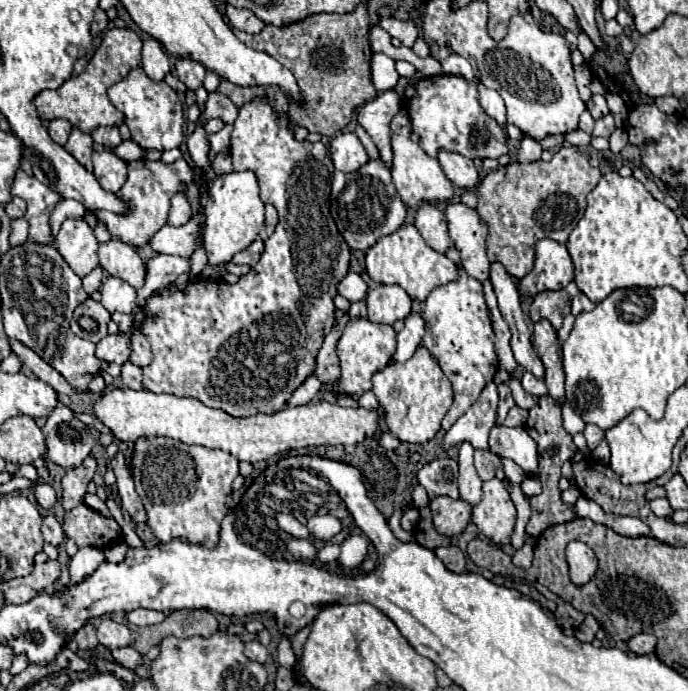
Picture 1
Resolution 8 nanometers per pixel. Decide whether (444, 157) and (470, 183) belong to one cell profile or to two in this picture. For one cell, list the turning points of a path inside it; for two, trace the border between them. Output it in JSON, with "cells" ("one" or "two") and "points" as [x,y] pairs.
{"cells":"one","points":[[456,171]]}

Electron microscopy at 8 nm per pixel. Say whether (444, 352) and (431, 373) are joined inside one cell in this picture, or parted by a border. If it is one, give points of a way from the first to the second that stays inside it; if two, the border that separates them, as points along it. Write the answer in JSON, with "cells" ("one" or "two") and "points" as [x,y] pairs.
{"cells":"two","points":[[422,344],[436,358],[444,375],[452,383],[454,390],[452,406],[448,413],[446,413],[441,428]]}

